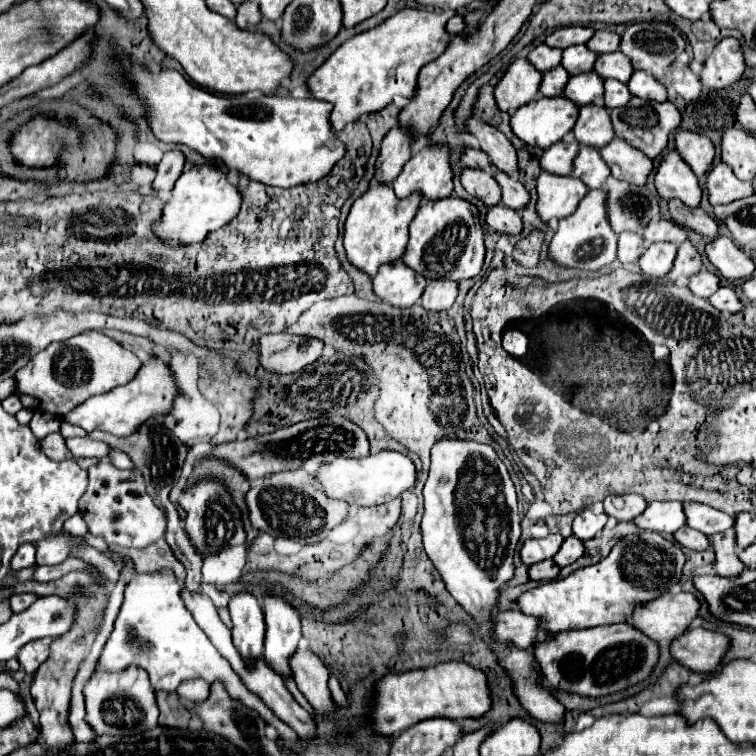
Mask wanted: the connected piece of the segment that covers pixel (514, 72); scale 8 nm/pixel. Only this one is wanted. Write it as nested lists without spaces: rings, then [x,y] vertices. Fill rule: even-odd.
[[[517,58],[495,88],[499,108],[503,112],[515,112],[523,104],[529,104],[529,100],[535,100],[539,96],[541,76],[527,58]]]

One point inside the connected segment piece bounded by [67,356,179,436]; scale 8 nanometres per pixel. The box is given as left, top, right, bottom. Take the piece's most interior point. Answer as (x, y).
(125, 409)

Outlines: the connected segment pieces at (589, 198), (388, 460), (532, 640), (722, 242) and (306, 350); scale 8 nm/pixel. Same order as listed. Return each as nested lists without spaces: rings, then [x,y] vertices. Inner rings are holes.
[[[603,188],[589,190],[579,202],[577,210],[571,216],[559,220],[559,228],[551,240],[549,250],[555,264],[583,270],[599,270],[617,258],[617,234],[613,232],[607,218],[607,192]]]
[[[385,450],[365,458],[337,458],[331,464],[323,464],[317,472],[317,478],[323,484],[327,496],[359,506],[379,506],[391,502],[393,498],[399,498],[401,492],[409,490],[415,484],[415,476],[417,470],[413,460],[393,450]]]
[[[507,610],[495,616],[495,628],[499,640],[511,640],[519,648],[533,648],[535,644],[551,638],[551,632],[543,630],[537,616],[527,616],[521,610]]]
[[[717,236],[705,246],[705,252],[711,264],[721,272],[721,276],[731,282],[745,280],[755,270],[755,262],[751,260],[751,256],[747,256],[731,238]]]
[[[289,332],[265,334],[259,340],[261,364],[277,374],[291,374],[313,364],[323,350],[319,338],[297,336]]]

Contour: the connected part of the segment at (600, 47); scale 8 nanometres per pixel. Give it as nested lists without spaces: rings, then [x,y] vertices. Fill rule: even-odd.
[[[597,30],[595,36],[587,42],[587,46],[597,54],[615,52],[619,48],[619,44],[621,44],[621,36],[611,30]]]

